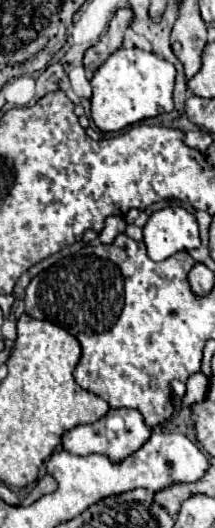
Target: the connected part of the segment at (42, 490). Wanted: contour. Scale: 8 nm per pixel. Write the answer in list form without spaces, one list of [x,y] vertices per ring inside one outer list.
[[[46,474],[43,478],[39,479],[36,487],[29,493],[29,495],[23,500],[23,506],[29,506],[41,498],[43,495],[52,493],[57,488],[55,479]]]

